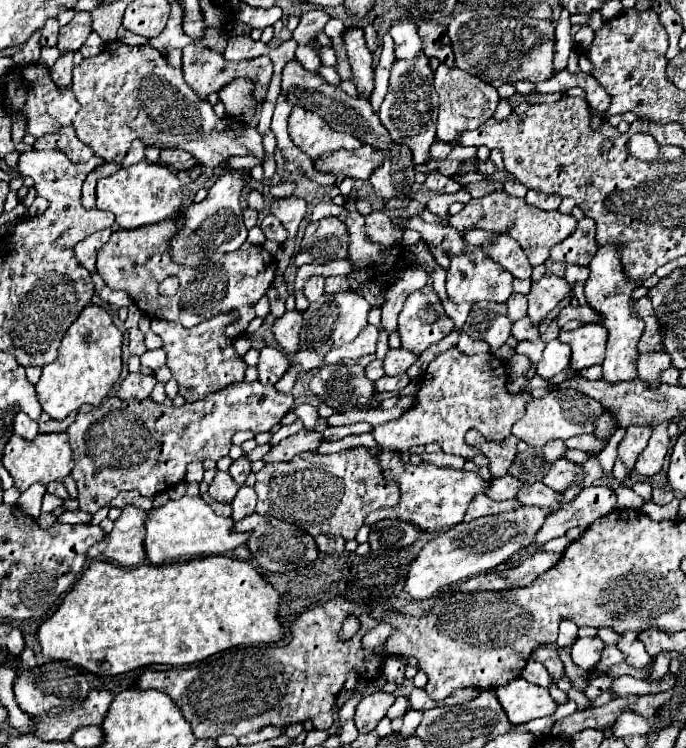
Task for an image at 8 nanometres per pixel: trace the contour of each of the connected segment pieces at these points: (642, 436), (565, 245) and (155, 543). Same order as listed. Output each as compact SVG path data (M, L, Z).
M632 425L628 427L620 447L618 447L618 457L624 461L626 469L632 471L638 455L646 449L648 439L652 435L652 425Z
M582 217L578 221L576 231L566 237L562 243L552 247L550 259L560 263L576 263L576 265L588 265L590 259L596 253L596 225L594 219Z
M182 497L176 501L170 499L162 507L150 509L146 517L144 549L148 561L154 565L162 565L166 561L186 561L192 557L226 555L246 543L248 535L232 531L232 519L216 515L202 497Z

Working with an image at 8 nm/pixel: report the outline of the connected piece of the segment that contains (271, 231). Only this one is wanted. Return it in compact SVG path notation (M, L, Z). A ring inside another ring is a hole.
M266 215L264 221L262 221L262 231L266 235L266 239L272 239L272 241L278 241L278 243L284 243L288 239L288 231L284 229L284 225L272 217L272 215Z

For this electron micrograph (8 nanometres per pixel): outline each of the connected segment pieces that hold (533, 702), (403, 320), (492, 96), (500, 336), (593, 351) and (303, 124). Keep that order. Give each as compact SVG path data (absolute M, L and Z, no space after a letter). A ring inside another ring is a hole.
M522 677L496 687L494 693L512 725L520 725L538 717L552 715L558 707L552 701L548 689L528 683Z
M418 263L418 267L422 267L428 273L430 281L418 291L418 295L410 295L406 299L406 305L400 311L400 323L398 323L400 325L398 333L402 337L402 347L408 349L408 351L412 351L412 353L416 353L416 355L420 355L422 351L426 351L434 343L438 343L442 337L446 337L454 329L454 321L446 315L446 311L442 307L442 301L440 301L440 297L436 295L434 287L432 287L434 269L430 265L420 265L420 263Z
M438 65L436 77L434 77L434 87L440 97L440 111L438 111L438 133L436 141L442 143L454 143L464 131L476 129L482 123L486 123L500 101L496 89L492 85L486 85L482 79L476 79L468 75L466 71L458 67L448 67L448 65Z
M480 301L472 307L463 331L474 339L482 339L490 345L490 353L498 351L512 335L512 323L506 317L506 305Z
M588 323L576 331L560 331L558 341L572 347L572 369L600 365L604 361L608 331L598 323Z
M294 107L292 115L288 119L288 133L290 139L298 149L302 149L308 157L316 159L328 151L336 149L356 149L362 143L344 133L336 133L324 123L324 119L312 111L306 111L304 107Z

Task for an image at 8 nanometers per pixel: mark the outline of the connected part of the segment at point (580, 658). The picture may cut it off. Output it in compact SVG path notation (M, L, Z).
M584 637L584 639L578 639L574 645L572 645L572 661L586 669L586 671L592 671L594 665L600 661L600 655L602 655L602 649L604 649L604 643L600 637Z

